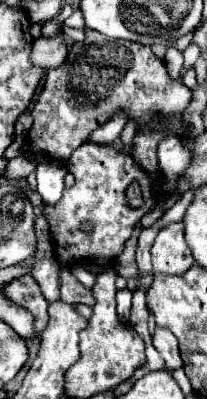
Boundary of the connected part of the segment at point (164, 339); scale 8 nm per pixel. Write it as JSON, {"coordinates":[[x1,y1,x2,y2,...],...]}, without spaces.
{"coordinates":[[156,328,152,334,152,344,154,348,160,352,160,356,166,362,166,370,174,370,174,368,182,368,182,358,178,352,178,340,176,336,166,330,166,328]]}

